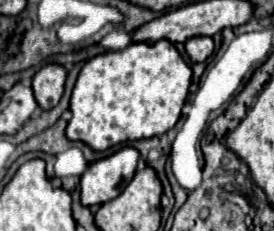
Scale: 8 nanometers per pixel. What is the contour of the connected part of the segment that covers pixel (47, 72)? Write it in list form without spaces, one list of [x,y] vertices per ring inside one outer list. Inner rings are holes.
[[[48,63],[44,65],[32,79],[32,89],[36,95],[36,101],[42,109],[52,109],[62,93],[64,93],[64,83],[66,83],[68,71],[64,65],[58,63]]]

